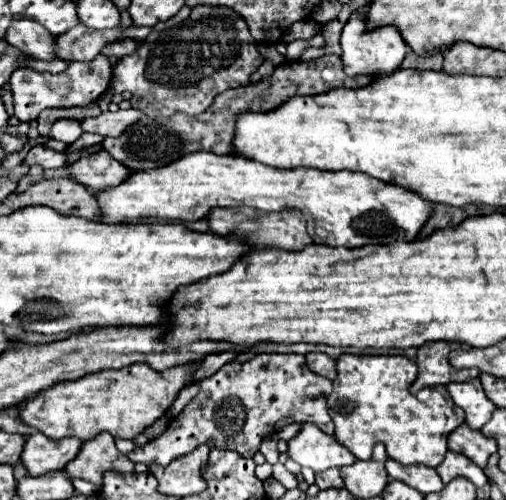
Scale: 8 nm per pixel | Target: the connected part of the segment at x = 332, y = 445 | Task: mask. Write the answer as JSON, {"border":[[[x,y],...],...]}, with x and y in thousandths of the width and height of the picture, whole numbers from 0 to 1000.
{"border":[[[595,848],[587,872],[571,880],[567,912],[619,944],[674,936],[706,920],[682,892],[670,892],[658,872],[646,872],[623,848]]]}

